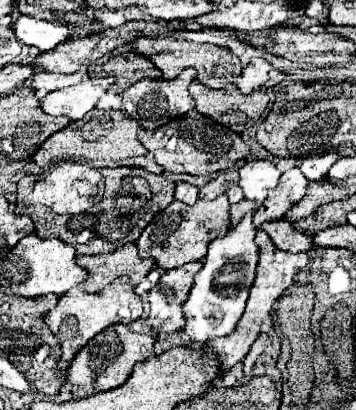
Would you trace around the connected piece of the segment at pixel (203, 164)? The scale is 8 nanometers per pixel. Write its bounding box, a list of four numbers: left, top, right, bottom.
[139,110,249,176]

